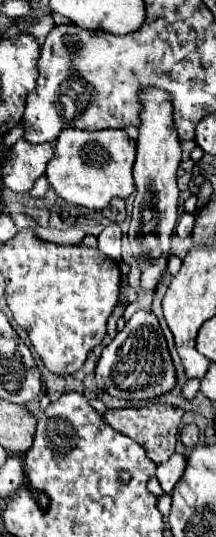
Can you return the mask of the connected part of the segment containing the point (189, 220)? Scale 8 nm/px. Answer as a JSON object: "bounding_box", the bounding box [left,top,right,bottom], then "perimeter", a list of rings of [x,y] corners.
{"bounding_box":[176,213,194,237],"perimeter":[[[182,213],[180,215],[180,221],[178,221],[178,227],[176,227],[176,233],[178,233],[178,237],[186,237],[186,235],[190,235],[192,233],[192,227],[194,227],[194,215],[192,213]]]}

